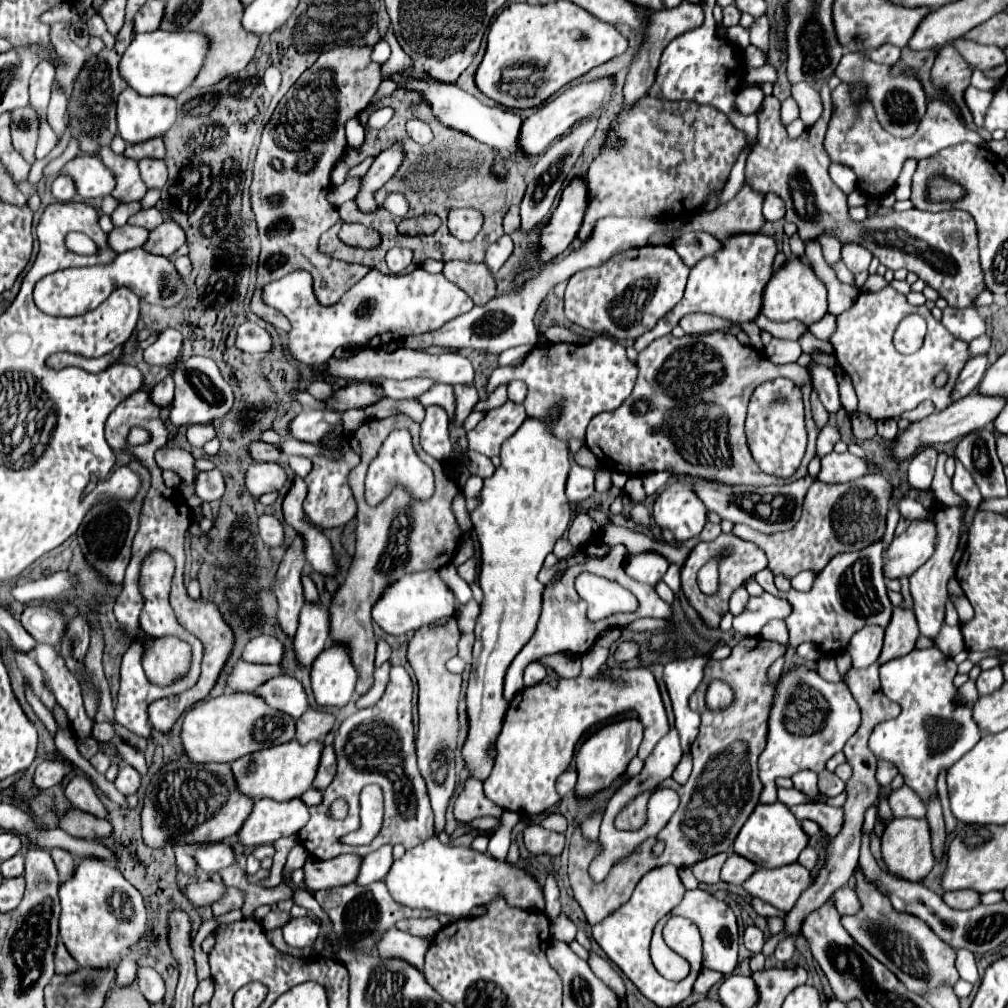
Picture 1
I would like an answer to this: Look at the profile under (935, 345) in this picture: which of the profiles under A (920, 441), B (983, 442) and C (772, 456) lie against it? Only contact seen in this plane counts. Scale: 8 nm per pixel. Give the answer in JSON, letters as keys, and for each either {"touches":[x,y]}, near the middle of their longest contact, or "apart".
{"A":{"touches":[943,408]},"B":"apart","C":"apart"}

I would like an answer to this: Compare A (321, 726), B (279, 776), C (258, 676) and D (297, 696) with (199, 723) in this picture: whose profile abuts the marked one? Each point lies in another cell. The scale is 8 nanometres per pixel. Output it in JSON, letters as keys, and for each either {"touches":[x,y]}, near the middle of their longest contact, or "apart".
{"A":{"touches":[295,729]},"B":{"touches":[262,749]},"C":{"touches":[240,691]},"D":{"touches":[274,708]}}

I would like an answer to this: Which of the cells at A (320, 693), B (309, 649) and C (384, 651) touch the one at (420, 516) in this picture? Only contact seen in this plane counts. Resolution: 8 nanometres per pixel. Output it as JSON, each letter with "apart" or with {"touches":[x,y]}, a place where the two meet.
{"A":{"touches":[351,662]},"B":{"touches":[330,623]},"C":{"touches":[375,654]}}

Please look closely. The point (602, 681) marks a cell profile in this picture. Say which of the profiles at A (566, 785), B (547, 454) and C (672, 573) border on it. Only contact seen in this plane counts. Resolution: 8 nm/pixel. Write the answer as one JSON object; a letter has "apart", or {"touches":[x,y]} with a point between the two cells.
{"A":{"touches":[557,778]},"B":{"touches":[496,741]},"C":"apart"}

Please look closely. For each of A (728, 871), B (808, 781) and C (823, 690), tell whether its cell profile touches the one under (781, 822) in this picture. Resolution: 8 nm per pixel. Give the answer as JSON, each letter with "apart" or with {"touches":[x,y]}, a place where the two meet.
{"A":{"touches":[746,858]},"B":"apart","C":{"touches":[767,803]}}

